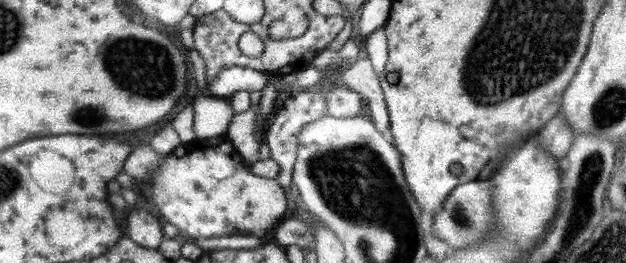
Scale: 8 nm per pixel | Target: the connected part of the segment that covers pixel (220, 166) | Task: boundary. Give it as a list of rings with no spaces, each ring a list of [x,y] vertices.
[[[226,134],[209,139],[195,139],[185,142],[169,155],[162,157],[162,163],[150,181],[153,201],[161,211],[165,221],[175,225],[179,231],[185,231],[191,239],[199,237],[223,237],[232,235],[252,235],[261,238],[281,221],[287,209],[284,189],[274,179],[259,177],[251,173],[243,164],[243,159],[231,139]]]

